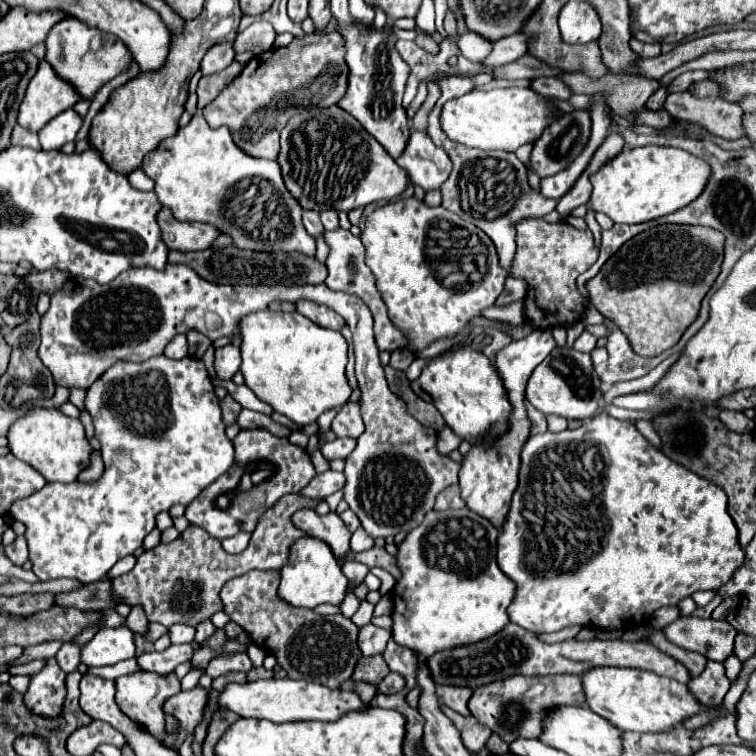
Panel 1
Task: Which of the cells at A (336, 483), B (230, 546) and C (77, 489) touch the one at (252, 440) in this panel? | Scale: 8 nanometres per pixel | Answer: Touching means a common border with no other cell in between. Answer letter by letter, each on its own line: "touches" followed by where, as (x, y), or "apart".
A: touches (307, 483)
B: touches (236, 534)
C: touches (219, 477)

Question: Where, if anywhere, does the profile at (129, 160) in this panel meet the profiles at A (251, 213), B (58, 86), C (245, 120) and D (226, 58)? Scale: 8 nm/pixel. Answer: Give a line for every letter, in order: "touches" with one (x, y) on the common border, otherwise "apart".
A: touches (157, 146)
B: apart
C: apart
D: touches (206, 52)

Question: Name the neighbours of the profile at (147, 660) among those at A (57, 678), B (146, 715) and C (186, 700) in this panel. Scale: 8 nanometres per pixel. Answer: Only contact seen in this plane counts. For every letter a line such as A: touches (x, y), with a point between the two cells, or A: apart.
A: apart
B: touches (156, 672)
C: apart

